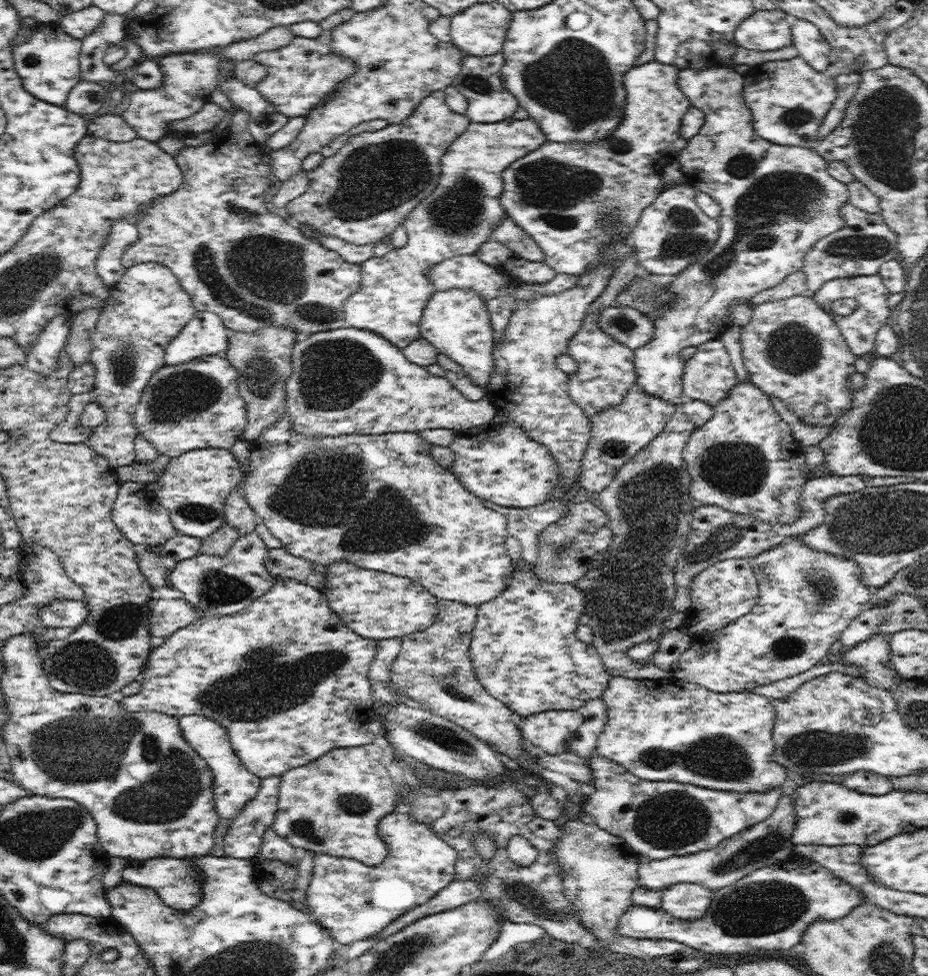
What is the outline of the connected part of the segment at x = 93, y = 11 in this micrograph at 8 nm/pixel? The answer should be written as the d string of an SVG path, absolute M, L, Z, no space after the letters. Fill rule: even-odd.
M90 5L61 16L58 24L70 36L82 40L94 30L102 27L105 13L101 8Z

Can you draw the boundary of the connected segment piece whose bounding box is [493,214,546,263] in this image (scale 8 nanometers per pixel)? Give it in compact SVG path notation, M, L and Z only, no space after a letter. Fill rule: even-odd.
M506 214L502 222L494 229L493 238L504 244L504 247L508 247L510 251L514 251L519 258L544 263L546 255L540 246Z

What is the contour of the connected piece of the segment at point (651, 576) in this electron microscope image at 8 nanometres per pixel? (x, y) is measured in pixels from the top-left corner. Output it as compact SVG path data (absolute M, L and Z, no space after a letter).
M678 404L662 432L623 464L613 481L599 492L600 504L609 516L613 528L613 539L610 546L595 560L594 566L577 580L574 586L583 592L586 600L585 614L591 618L589 625L593 632L591 644L600 653L605 669L612 677L662 680L669 675L654 665L652 659L639 664L629 658L627 652L634 644L660 639L662 625L675 611L675 564L677 556L687 543L693 517L693 504L689 493L691 480L682 453L695 429L695 424L686 416L683 405Z

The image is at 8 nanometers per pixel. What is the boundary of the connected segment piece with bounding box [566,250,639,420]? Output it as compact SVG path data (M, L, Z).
M635 250L630 252L626 260L622 260L620 268L608 279L604 292L594 300L592 306L586 313L583 323L576 336L570 340L566 354L569 354L577 363L578 371L575 375L568 375L569 393L580 408L591 420L606 407L613 407L622 404L624 395L629 388L637 382L634 351L625 344L618 342L609 334L606 334L599 326L599 313L604 312L608 306L612 306L616 297L622 293L623 288L631 286L631 280L636 278L638 270L638 258Z

